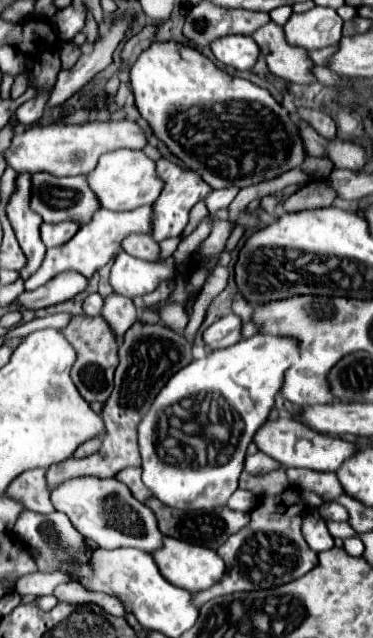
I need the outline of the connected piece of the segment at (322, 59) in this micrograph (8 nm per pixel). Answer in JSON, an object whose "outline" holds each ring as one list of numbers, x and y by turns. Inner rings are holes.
{"outline":[[337,44,327,46,327,48,321,48,321,50,313,50,313,52,309,52,309,56,311,56,311,60,313,60,317,66,329,66,327,60,331,60,331,56,333,56,335,52,337,52]]}

